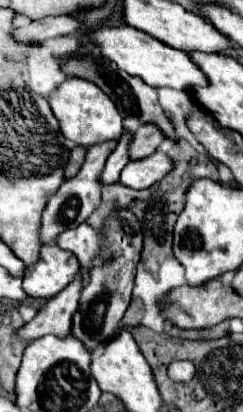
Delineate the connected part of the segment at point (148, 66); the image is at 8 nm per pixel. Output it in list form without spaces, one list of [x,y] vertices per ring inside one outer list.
[[[102,27],[96,33],[92,33],[94,43],[102,47],[102,55],[110,61],[114,61],[122,71],[128,75],[140,77],[150,87],[172,87],[178,91],[192,91],[194,87],[206,87],[208,79],[202,73],[202,69],[190,59],[188,53],[178,51],[152,35],[134,29],[134,27]]]

